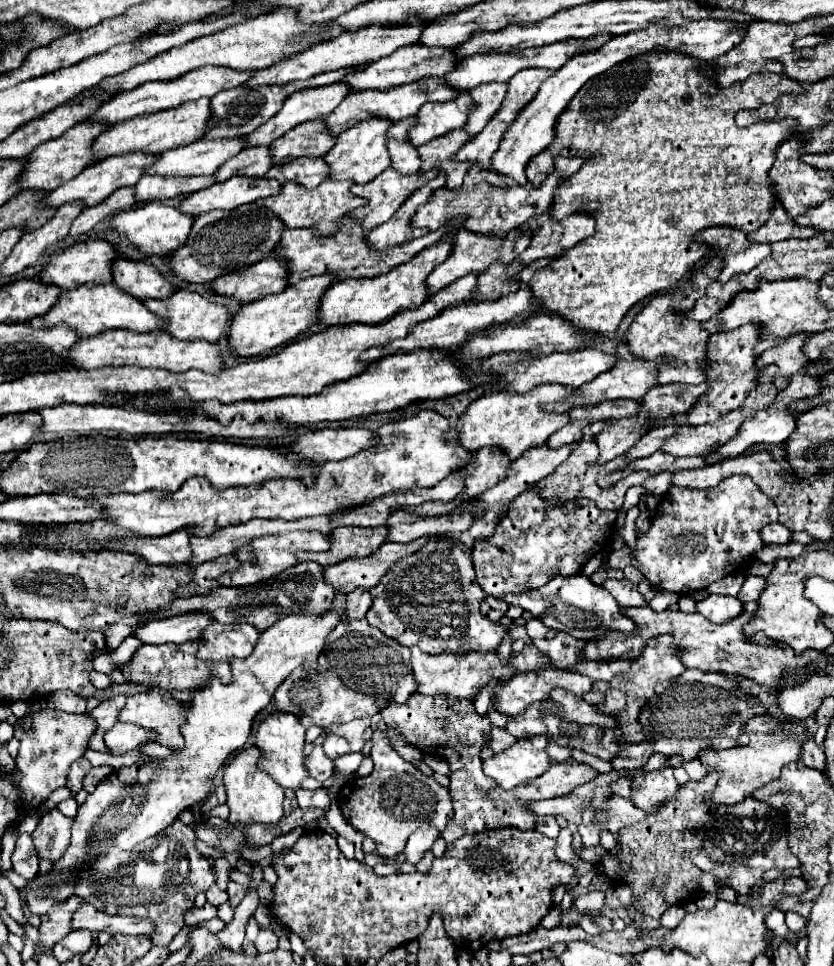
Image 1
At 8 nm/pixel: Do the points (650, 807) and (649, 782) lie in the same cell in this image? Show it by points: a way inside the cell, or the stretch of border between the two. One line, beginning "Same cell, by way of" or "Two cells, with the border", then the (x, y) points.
Same cell, by way of (648, 795)

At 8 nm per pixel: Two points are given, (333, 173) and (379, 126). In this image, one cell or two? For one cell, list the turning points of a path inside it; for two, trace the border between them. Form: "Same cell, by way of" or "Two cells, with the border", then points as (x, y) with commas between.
Same cell, by way of (358, 151)

